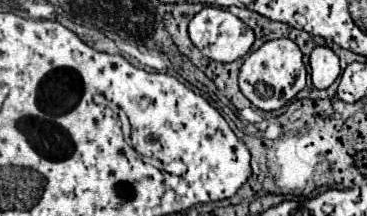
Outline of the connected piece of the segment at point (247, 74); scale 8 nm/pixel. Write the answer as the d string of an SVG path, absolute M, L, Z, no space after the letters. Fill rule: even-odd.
M274 39L247 55L239 72L238 85L244 97L254 107L262 111L276 111L276 109L282 109L288 101L292 101L304 89L306 76L307 70L302 63L302 53L298 45L290 39ZM286 65L294 69L288 69Z

